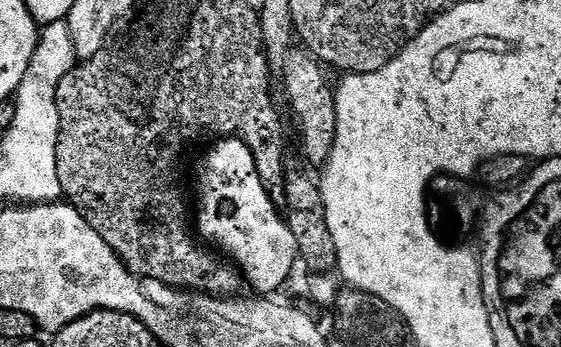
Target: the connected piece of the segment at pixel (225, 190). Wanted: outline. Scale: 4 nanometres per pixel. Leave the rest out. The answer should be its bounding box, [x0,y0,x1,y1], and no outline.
[194,138,298,297]

